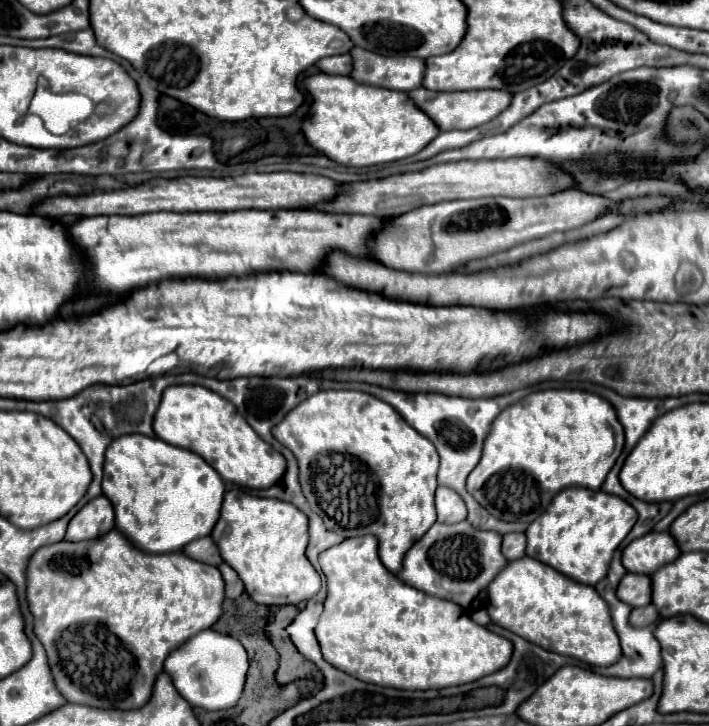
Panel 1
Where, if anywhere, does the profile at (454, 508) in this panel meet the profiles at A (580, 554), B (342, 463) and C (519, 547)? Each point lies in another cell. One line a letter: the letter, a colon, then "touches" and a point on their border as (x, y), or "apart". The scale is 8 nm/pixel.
A: apart
B: touches (436, 513)
C: apart

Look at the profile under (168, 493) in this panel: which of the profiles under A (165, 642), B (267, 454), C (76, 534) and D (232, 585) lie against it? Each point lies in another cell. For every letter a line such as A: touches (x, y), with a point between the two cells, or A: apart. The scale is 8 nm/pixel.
A: touches (140, 548)
B: touches (193, 452)
C: touches (112, 507)
D: apart

